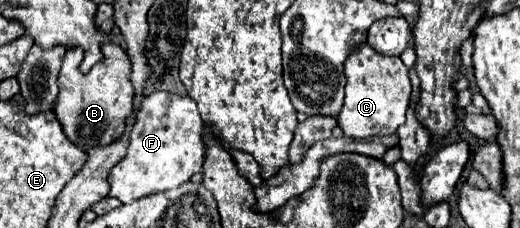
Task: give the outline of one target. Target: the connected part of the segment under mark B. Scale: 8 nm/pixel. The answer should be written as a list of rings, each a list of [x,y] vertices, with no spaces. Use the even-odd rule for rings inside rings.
[[[107,42],[103,44],[103,60],[95,64],[87,74],[79,70],[83,60],[81,48],[69,48],[61,60],[59,72],[59,98],[55,104],[55,116],[61,122],[65,136],[77,144],[81,136],[91,136],[97,144],[111,144],[115,142],[123,130],[127,116],[131,116],[133,108],[133,86],[129,80],[131,62],[125,50],[119,44]]]

